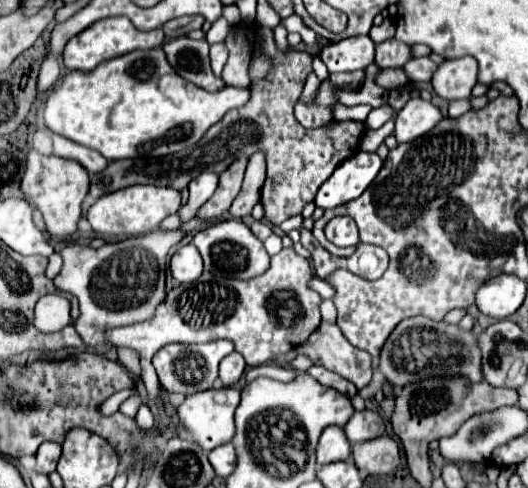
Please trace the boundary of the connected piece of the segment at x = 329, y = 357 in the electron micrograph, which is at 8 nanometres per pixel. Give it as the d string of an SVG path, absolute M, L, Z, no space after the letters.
M320 324L320 328L298 348L298 354L306 354L316 366L324 366L346 380L358 390L372 378L372 360L368 352L350 346L336 324Z

